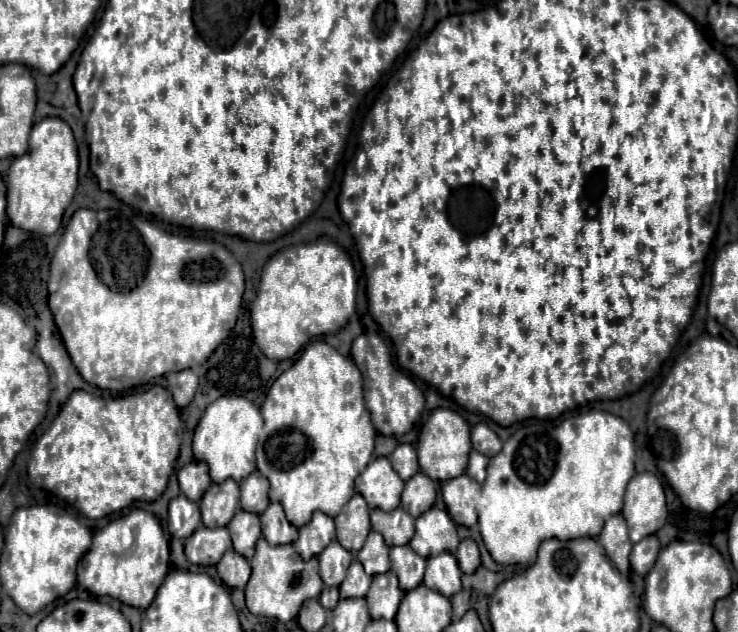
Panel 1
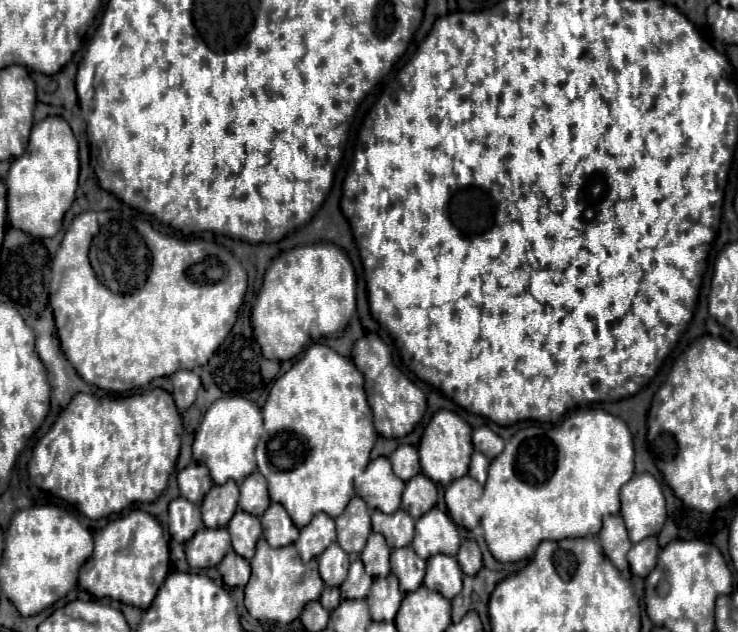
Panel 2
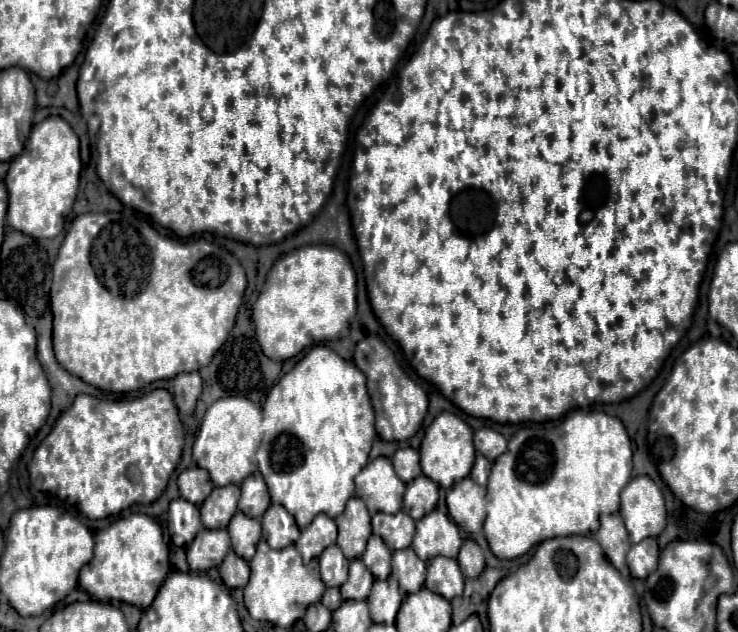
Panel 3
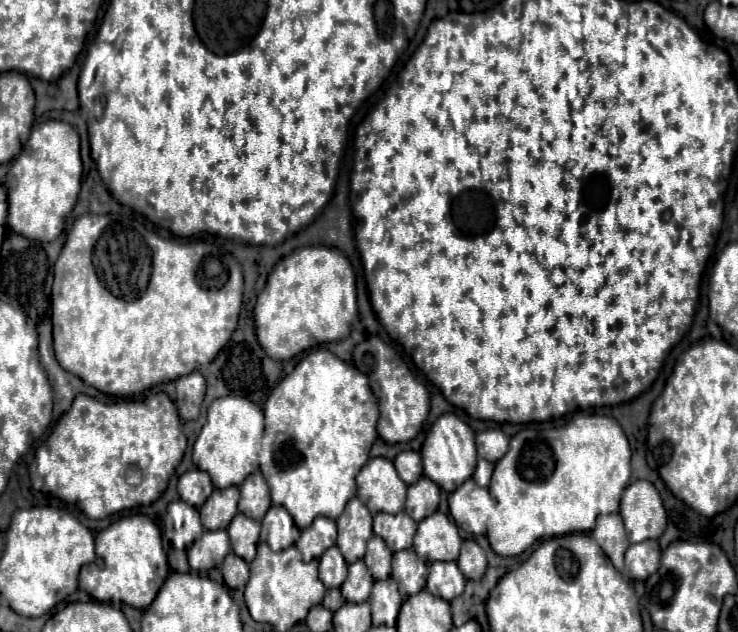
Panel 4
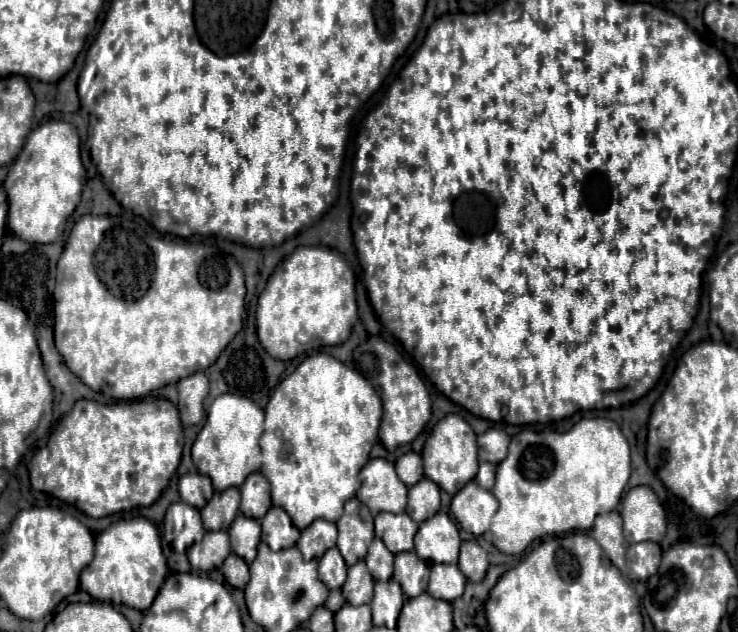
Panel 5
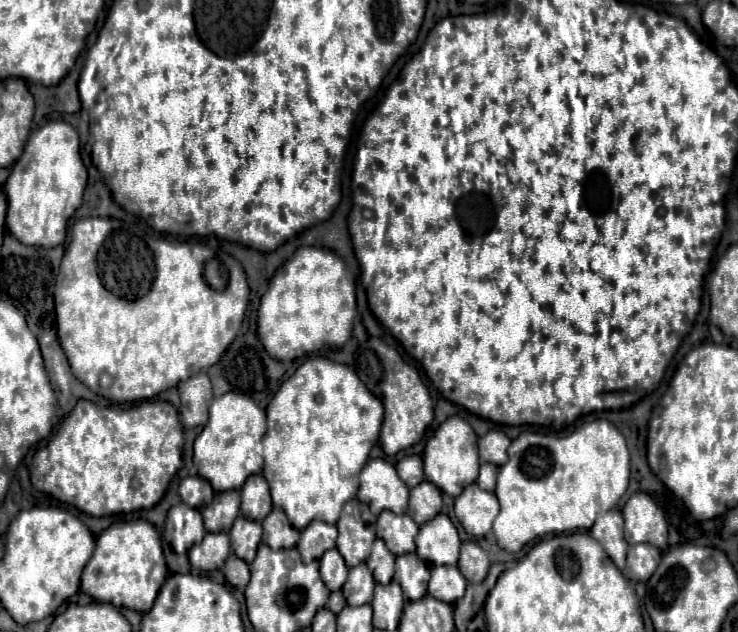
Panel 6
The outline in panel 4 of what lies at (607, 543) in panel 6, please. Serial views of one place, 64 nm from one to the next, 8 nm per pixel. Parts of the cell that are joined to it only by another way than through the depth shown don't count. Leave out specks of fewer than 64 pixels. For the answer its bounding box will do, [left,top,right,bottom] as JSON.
[592,514,630,572]

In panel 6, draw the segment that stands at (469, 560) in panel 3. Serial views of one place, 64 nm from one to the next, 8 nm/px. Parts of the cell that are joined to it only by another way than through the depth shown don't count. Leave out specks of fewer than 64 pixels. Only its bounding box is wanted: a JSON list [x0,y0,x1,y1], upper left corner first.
[458,540,490,584]

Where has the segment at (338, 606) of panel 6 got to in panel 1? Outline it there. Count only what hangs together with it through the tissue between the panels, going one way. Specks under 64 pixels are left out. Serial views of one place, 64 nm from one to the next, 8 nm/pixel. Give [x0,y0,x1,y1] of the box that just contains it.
[320,588,338,610]

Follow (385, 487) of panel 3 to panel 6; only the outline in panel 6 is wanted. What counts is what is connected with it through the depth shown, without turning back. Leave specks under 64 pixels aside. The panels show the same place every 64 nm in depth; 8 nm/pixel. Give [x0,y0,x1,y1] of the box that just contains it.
[358,460,408,514]

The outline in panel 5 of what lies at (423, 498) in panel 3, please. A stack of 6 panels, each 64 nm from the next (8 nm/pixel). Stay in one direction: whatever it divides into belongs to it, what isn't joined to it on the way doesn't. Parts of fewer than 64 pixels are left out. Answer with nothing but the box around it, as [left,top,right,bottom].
[408,478,440,524]

